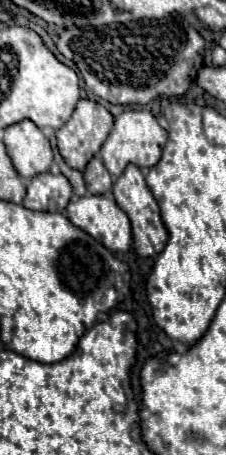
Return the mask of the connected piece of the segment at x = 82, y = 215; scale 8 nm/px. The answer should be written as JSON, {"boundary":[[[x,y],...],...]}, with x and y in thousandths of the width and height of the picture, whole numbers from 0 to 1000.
{"boundary":[[[376,429],[296,451],[296,481],[456,534],[491,556],[562,556],[588,534],[571,477],[465,429]]]}

